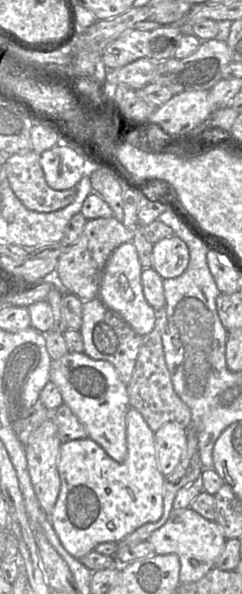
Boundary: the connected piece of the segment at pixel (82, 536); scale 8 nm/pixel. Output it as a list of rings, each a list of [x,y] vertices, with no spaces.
[[[130,408],[127,412],[127,457],[123,462],[117,462],[110,457],[107,452],[92,438],[82,438],[76,440],[64,441],[59,455],[59,473],[61,482],[60,496],[52,516],[53,527],[59,538],[71,554],[77,559],[91,551],[102,542],[120,542],[127,535],[135,531],[140,526],[148,523],[158,521],[163,515],[163,500],[164,500],[164,483],[165,475],[161,472],[158,463],[155,448],[155,432],[149,427],[143,415],[135,408]]]

